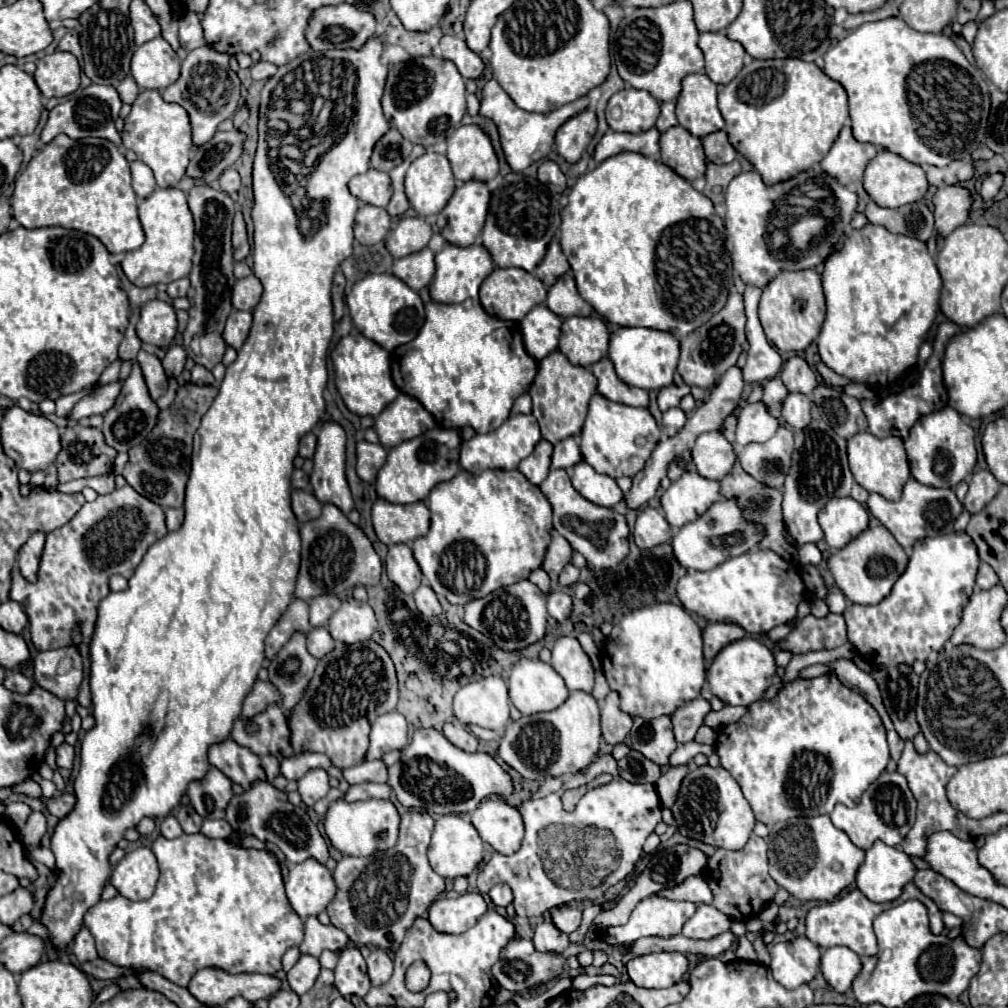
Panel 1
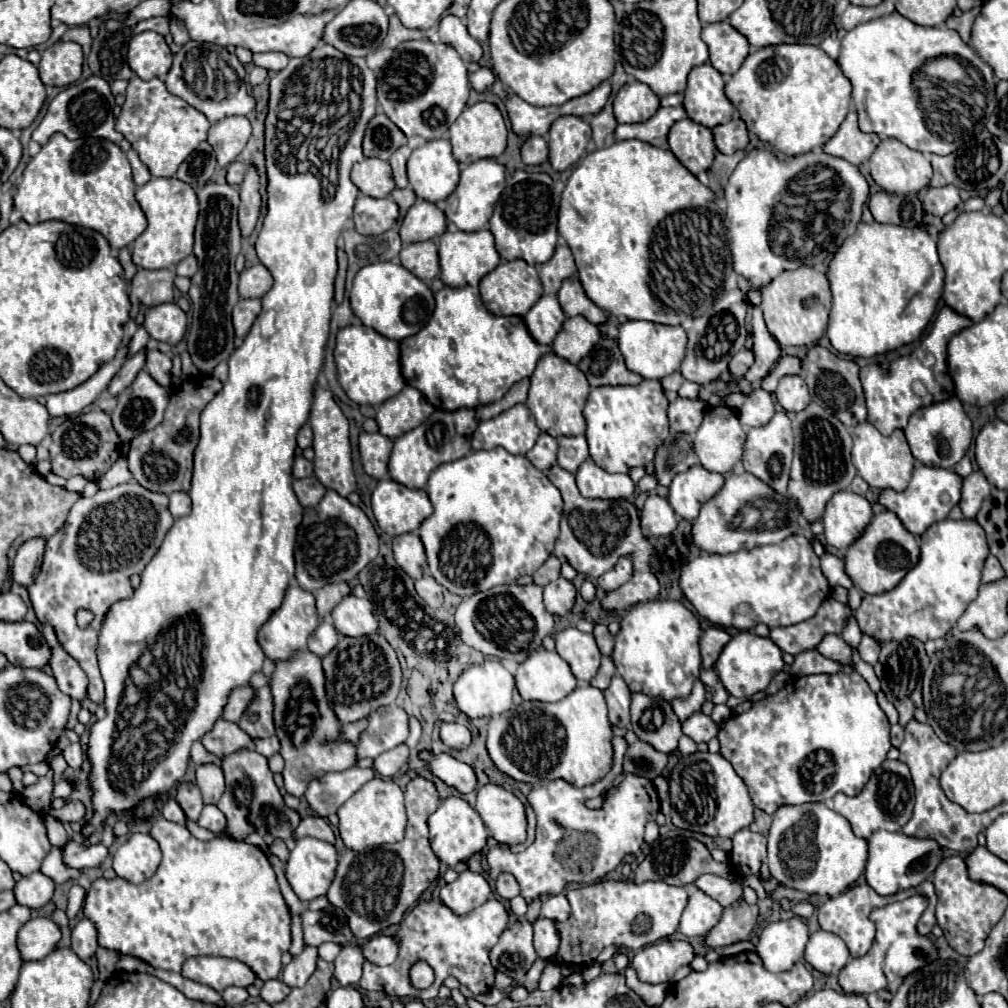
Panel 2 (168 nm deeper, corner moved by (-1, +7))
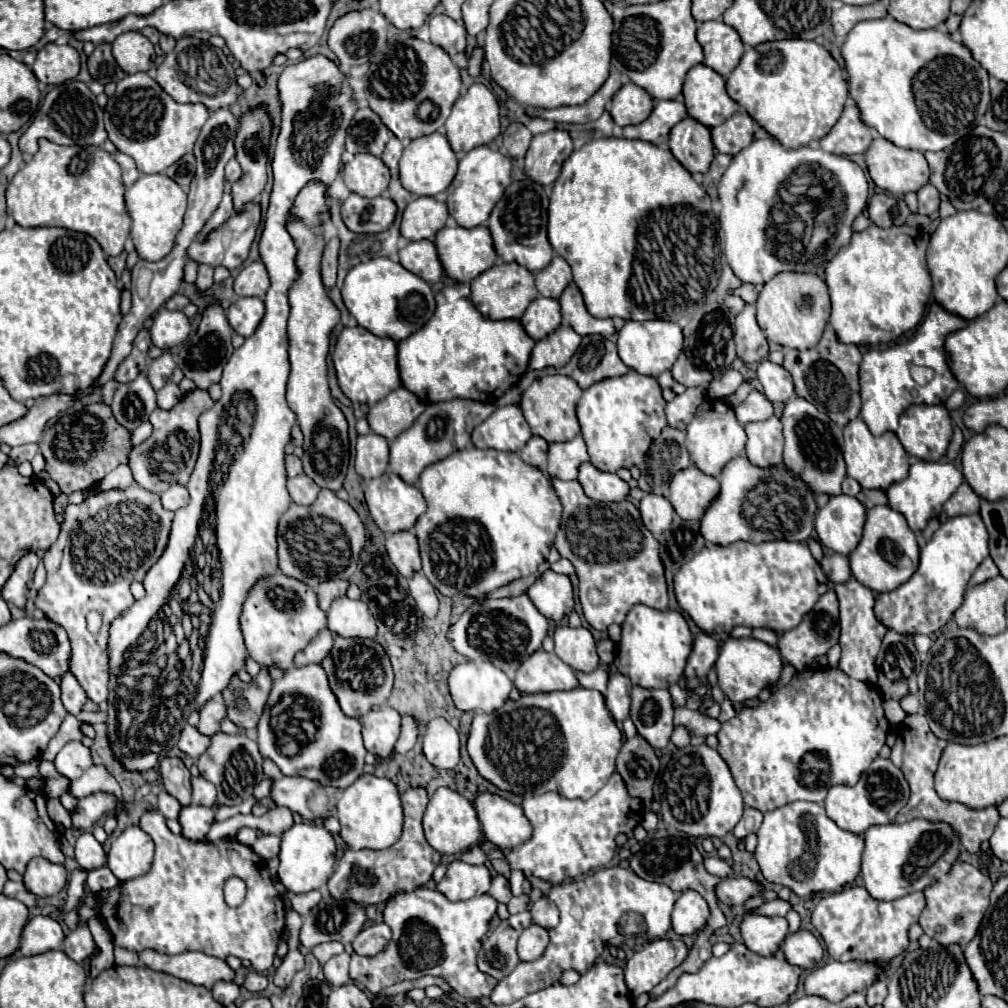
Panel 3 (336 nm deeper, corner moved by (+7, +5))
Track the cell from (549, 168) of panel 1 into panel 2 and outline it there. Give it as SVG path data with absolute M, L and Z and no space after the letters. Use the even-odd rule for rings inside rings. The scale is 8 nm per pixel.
M541 136L527 138L523 142L521 156L523 156L523 162L525 164L531 164L531 166L537 166L537 164L547 162L547 158L549 158L549 146L547 146L545 138L541 138Z

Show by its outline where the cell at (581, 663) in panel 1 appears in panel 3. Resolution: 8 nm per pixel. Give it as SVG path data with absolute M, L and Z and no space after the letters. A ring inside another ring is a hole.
M557 626L555 628L555 654L567 662L573 670L593 672L599 666L595 638L587 628L569 628Z

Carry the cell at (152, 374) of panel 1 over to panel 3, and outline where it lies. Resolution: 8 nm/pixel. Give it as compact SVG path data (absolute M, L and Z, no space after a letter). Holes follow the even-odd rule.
M163 352L159 358L155 358L151 364L149 364L149 372L147 372L147 378L151 382L151 386L155 386L155 390L163 388L165 382L171 378L173 370L175 370L175 362L171 358L169 352Z

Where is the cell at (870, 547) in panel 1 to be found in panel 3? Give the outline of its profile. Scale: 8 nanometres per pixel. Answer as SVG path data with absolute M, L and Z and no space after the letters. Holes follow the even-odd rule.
M875 506L867 512L867 522L859 546L849 556L853 576L867 588L879 592L891 592L907 582L919 566L919 546L905 516L889 506Z

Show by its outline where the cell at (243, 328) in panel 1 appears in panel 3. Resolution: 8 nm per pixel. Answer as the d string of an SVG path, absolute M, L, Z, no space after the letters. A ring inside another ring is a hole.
M239 298L229 306L227 320L235 332L247 338L257 330L259 322L263 320L263 314L265 304L261 298Z

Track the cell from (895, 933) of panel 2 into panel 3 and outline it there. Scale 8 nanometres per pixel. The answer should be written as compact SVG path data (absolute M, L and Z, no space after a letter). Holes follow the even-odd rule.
M827 962L819 968L815 968L803 982L805 994L821 996L829 1002L839 1002L847 994L853 992L865 992L867 986L871 986L879 978L881 970L877 964L865 964L865 962Z

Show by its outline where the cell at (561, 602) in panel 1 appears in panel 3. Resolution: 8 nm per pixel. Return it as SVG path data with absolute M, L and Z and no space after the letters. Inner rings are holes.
M547 570L527 590L535 608L549 620L563 620L573 610L573 586L565 574Z

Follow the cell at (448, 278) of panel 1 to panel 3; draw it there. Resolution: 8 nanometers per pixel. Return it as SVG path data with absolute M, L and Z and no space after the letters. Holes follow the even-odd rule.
M475 226L475 228L441 228L435 236L435 246L439 250L439 260L443 262L445 274L457 282L469 282L475 276L479 276L483 270L491 268L497 260L497 252L493 248L491 232L487 226Z

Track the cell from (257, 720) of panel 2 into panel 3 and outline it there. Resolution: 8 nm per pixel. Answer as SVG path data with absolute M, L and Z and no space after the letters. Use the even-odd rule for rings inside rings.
M267 668L251 680L243 682L239 676L229 680L229 686L223 690L223 702L227 706L227 716L243 730L253 730L259 722L259 714L265 708L267 696L271 692L273 678Z

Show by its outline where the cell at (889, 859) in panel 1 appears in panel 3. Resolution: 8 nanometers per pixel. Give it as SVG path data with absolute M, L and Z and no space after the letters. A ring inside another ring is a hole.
M915 818L903 824L891 822L871 826L865 832L863 882L867 892L877 900L897 900L915 890L925 890L951 870L961 854L961 840L953 826Z

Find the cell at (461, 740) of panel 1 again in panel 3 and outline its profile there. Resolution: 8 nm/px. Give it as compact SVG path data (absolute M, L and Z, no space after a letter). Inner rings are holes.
M433 718L425 724L423 754L435 768L453 770L457 766L459 734L445 718Z

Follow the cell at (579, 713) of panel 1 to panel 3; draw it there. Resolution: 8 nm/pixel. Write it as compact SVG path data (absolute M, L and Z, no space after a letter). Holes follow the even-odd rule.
M581 686L567 692L521 694L519 700L507 700L499 710L491 714L475 712L467 738L467 752L477 772L499 790L513 792L517 796L543 794L553 790L565 798L591 798L607 784L615 772L615 758L621 746L623 734L611 718L603 694Z

